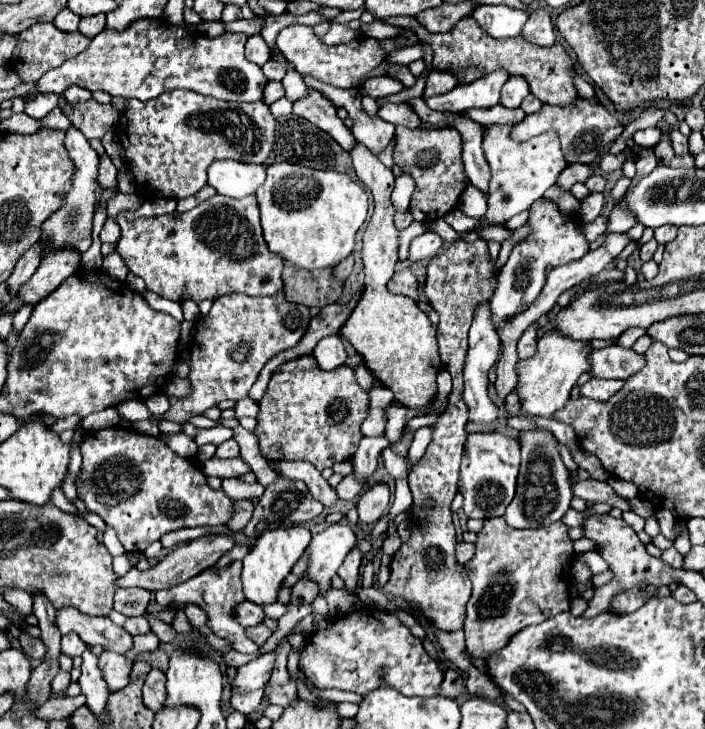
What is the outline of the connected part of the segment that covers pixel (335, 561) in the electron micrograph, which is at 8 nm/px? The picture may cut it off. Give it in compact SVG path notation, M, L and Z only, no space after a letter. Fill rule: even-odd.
M334 523L328 525L322 533L316 533L306 547L310 553L308 567L304 571L306 579L312 579L320 591L312 601L312 613L314 615L328 615L328 603L326 603L326 591L332 587L332 577L336 575L338 567L342 565L348 551L354 547L356 535L346 523Z

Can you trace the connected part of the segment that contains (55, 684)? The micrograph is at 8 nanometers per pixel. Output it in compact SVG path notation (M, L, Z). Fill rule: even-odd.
M58 671L56 677L54 677L54 681L52 681L52 689L58 691L58 693L62 693L68 685L70 685L70 673L68 671Z

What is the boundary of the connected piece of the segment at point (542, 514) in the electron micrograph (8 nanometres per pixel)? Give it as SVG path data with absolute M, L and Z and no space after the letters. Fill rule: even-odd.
M530 429L520 431L520 447L522 447L522 463L516 483L516 495L512 503L506 507L504 519L510 527L526 529L526 527L542 527L554 521L560 521L562 515L570 509L572 493L572 477L566 465L560 459L558 439L552 431L546 429Z

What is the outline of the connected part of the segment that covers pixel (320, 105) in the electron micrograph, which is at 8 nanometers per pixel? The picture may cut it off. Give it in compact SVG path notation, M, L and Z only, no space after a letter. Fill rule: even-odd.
M312 91L308 97L294 103L294 113L308 119L318 129L324 129L344 151L352 151L356 139L344 121L336 115L334 105L318 91Z

